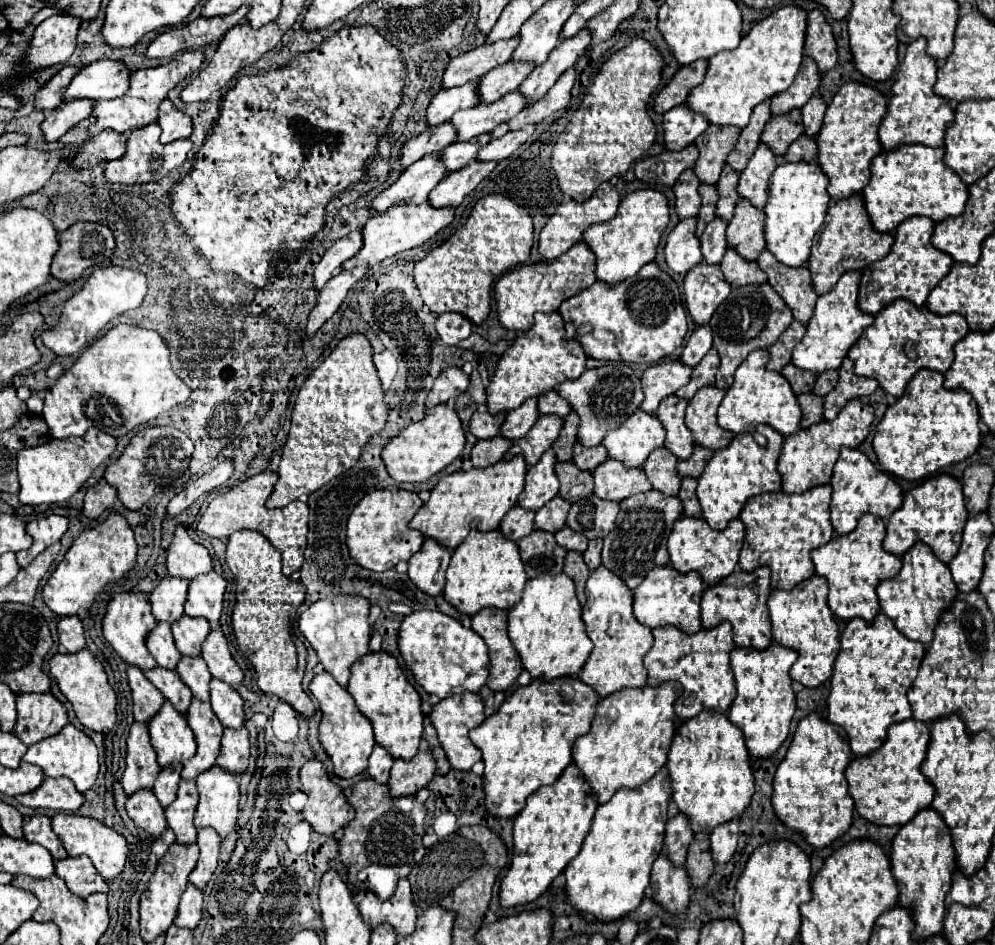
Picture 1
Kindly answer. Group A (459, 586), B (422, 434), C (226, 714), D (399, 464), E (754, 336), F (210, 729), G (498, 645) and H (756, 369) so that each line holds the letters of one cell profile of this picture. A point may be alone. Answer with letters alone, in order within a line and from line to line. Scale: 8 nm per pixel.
A
B D
C
E
F
G
H

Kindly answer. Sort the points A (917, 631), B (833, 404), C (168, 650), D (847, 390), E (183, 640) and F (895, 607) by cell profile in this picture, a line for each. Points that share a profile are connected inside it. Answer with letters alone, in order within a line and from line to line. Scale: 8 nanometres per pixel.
A F
B D
C
E

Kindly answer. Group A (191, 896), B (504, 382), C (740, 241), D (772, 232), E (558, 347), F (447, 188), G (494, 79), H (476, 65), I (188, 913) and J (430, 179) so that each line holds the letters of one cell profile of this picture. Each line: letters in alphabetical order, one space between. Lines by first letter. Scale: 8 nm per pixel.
A I
B E
C
D
F
G
H
J

